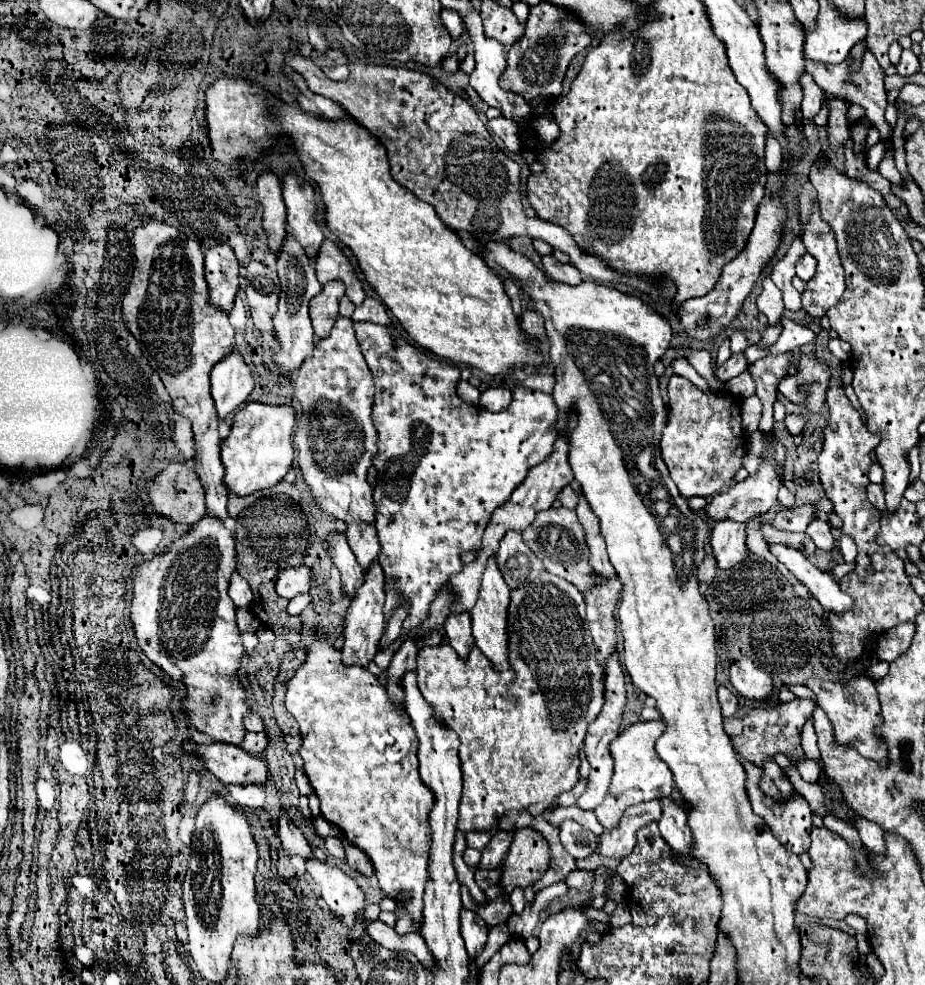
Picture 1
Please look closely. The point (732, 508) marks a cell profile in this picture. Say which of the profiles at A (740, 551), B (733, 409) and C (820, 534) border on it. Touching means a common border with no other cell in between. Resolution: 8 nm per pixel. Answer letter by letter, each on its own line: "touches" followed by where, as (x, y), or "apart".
A: touches (731, 520)
B: touches (721, 491)
C: apart

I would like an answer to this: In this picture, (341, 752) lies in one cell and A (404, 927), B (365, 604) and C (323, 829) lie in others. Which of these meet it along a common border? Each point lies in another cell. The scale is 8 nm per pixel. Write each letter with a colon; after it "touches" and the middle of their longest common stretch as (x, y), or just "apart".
A: touches (407, 901)
B: touches (348, 666)
C: touches (330, 822)

